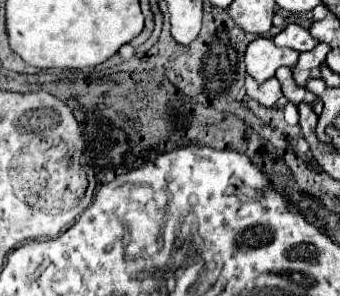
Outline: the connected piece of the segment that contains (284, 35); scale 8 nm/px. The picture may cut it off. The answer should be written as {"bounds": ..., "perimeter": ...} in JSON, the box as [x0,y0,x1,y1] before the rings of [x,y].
{"bounds":[274,25,318,51],"perimeter":[[[288,25],[274,37],[274,43],[278,47],[290,47],[296,51],[312,51],[318,45],[318,41],[310,35],[310,31],[300,25]]]}

